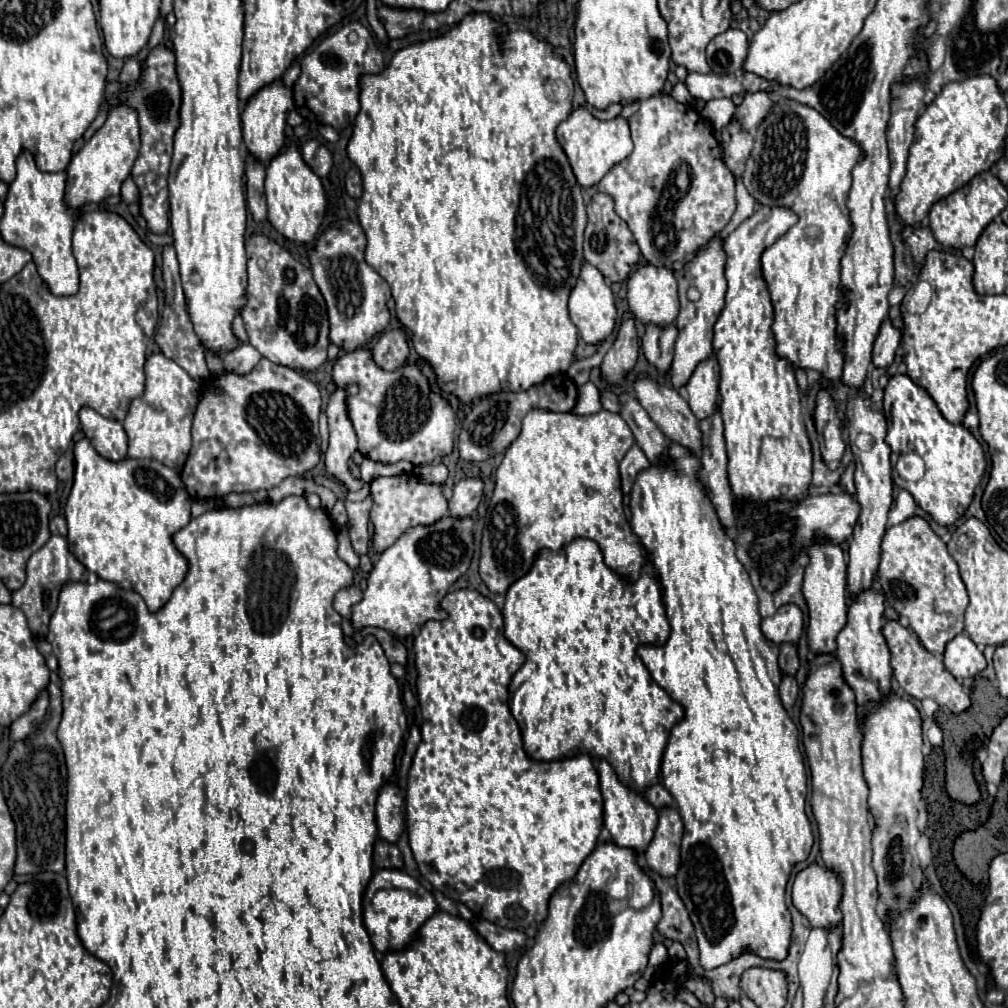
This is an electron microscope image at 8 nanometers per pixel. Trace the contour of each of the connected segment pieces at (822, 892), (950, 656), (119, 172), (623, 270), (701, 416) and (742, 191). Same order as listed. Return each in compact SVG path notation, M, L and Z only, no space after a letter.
M814 864L796 874L792 902L808 918L810 928L832 930L842 922L842 912L838 910L840 880L822 864Z
M958 634L946 646L944 666L952 676L964 680L970 676L978 676L986 668L986 658L966 634Z
M128 106L112 108L104 126L86 142L86 146L72 156L72 162L66 170L66 204L80 214L88 202L102 202L104 198L112 196L114 190L122 186L128 178L132 164L140 150L140 128L138 116Z
M596 194L586 206L588 226L584 232L584 260L596 266L608 282L622 282L630 276L640 260L640 248L626 228L626 222L614 212L614 202L606 194Z
M710 356L694 370L692 378L686 384L690 410L698 420L706 420L716 414L718 402L718 364L716 358Z
M735 180L736 182L736 201L737 208L736 212L733 214L730 222L726 227L718 234L719 238L727 238L728 235L734 231L746 218L751 216L755 208L755 200L748 193L746 187L740 180Z

